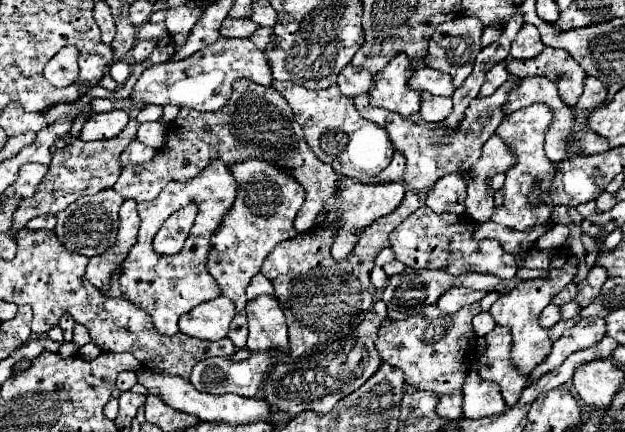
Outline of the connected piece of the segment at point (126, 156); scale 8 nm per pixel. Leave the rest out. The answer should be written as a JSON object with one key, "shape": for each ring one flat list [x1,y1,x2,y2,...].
{"shape":[[131,141,129,147,121,153,121,165,129,165,129,163,145,163,149,159,153,159,155,149,141,143,141,141]]}

